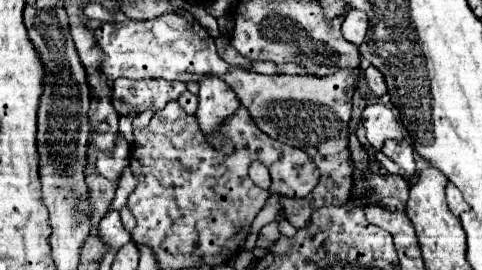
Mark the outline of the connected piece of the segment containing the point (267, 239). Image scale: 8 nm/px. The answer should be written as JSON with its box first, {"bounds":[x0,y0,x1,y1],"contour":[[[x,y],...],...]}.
{"bounds":[256,222,280,248],"contour":[[[270,222],[266,224],[260,234],[258,234],[258,240],[256,240],[256,247],[268,248],[270,244],[274,244],[274,240],[280,238],[280,230],[278,230],[278,224],[276,222]]]}

